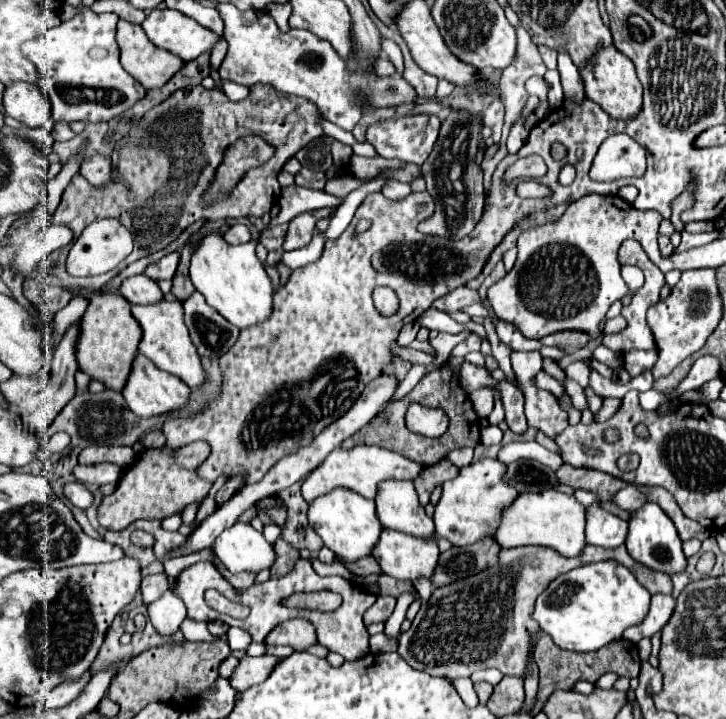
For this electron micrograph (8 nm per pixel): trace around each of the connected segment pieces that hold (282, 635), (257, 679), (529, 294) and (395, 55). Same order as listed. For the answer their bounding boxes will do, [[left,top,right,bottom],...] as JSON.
[[266,618,318,652],[230,656,280,692],[488,194,660,340],[381,37,404,73]]

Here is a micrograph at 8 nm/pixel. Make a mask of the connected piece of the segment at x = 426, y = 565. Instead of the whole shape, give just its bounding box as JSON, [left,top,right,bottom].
[372,530,438,580]

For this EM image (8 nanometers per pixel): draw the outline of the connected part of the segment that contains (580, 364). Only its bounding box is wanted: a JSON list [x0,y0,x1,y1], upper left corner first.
[566,360,590,388]

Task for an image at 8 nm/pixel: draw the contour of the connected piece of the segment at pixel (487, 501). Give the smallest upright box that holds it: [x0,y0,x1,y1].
[434,458,518,546]

